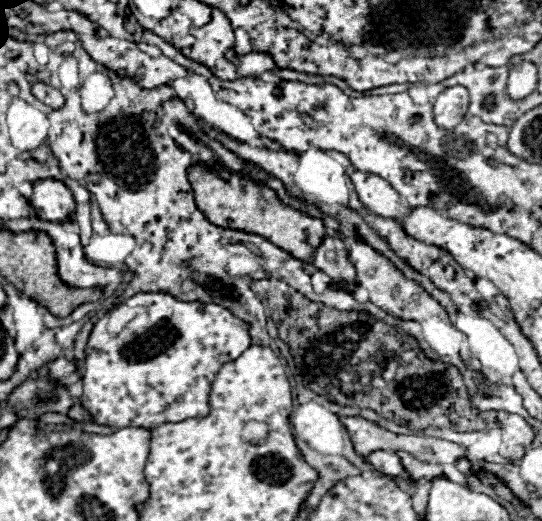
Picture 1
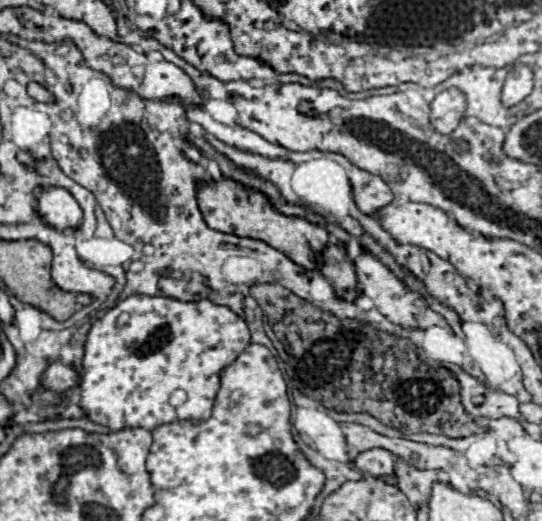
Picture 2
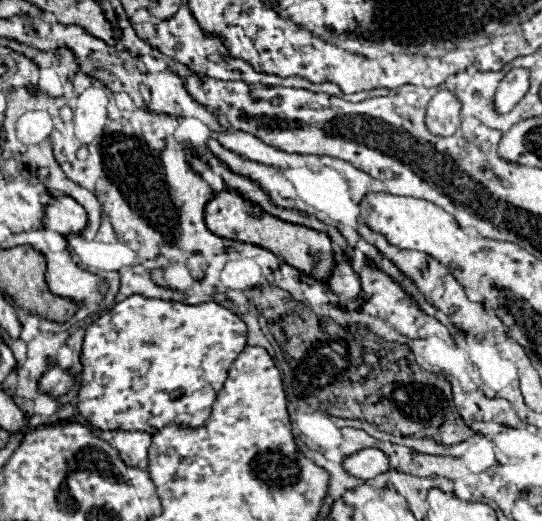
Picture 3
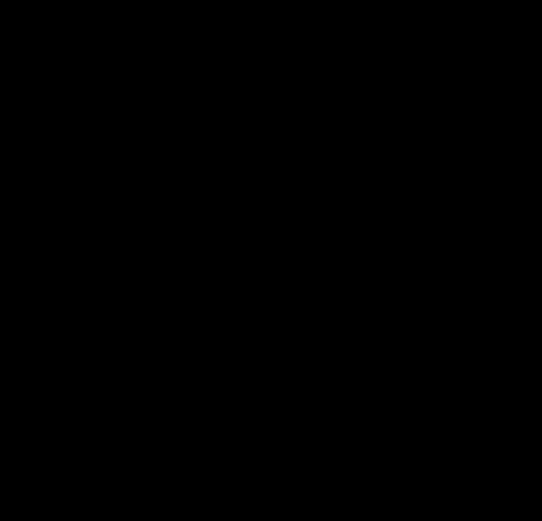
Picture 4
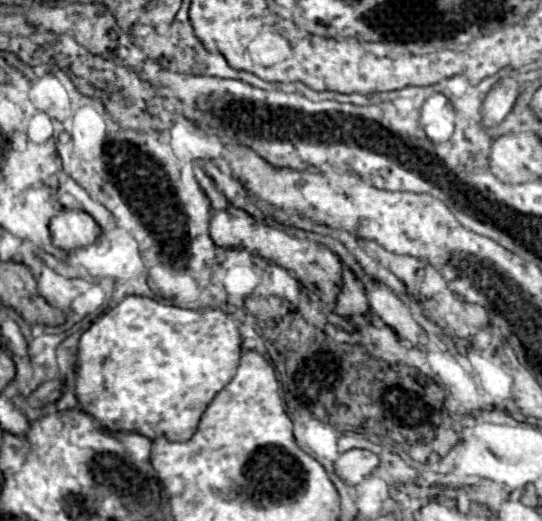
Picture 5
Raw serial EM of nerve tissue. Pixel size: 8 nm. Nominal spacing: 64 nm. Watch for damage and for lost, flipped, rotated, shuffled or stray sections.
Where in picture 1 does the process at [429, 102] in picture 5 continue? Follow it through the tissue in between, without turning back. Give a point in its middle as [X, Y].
[450, 108]

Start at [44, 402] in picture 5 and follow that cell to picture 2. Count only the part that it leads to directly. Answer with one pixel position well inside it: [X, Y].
[60, 377]

